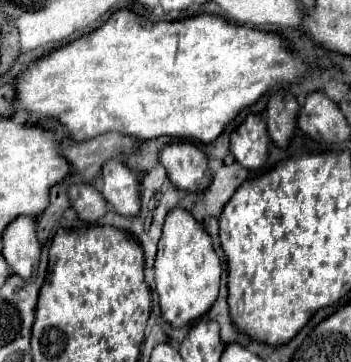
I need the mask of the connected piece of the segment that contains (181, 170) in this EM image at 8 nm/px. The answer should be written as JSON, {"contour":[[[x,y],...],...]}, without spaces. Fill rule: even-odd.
{"contour":[[[189,142],[163,146],[159,150],[159,162],[165,166],[169,180],[179,190],[203,192],[211,182],[207,156]]]}

